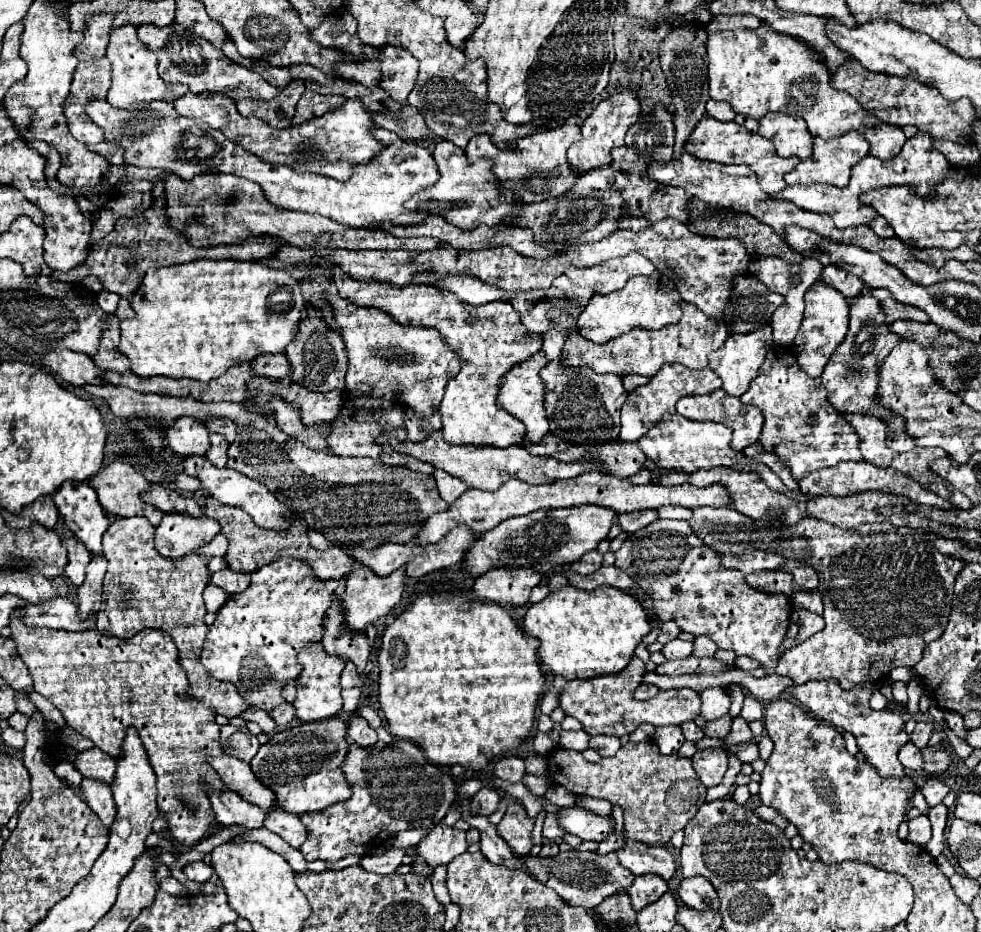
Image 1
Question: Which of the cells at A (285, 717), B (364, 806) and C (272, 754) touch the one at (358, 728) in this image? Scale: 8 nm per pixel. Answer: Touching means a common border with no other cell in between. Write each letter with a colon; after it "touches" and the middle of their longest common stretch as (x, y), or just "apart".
A: apart
B: touches (363, 747)
C: touches (347, 732)

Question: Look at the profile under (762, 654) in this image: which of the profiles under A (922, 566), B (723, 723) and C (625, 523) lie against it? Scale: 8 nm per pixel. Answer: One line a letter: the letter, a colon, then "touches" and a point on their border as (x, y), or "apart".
A: touches (713, 549)
B: apart
C: touches (643, 527)

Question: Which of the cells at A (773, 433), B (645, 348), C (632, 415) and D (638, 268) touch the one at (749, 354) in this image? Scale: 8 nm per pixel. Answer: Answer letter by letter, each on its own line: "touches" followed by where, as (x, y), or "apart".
A: touches (758, 372)
B: touches (715, 350)
C: touches (717, 375)
D: apart

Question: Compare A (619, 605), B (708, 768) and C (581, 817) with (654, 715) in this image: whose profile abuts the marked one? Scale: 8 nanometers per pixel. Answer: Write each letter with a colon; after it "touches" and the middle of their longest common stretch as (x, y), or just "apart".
A: touches (600, 675)
B: apart
C: apart

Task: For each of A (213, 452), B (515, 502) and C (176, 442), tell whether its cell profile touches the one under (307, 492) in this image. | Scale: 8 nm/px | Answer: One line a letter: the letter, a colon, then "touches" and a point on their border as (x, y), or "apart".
A: touches (227, 455)
B: touches (428, 520)
C: touches (186, 415)

